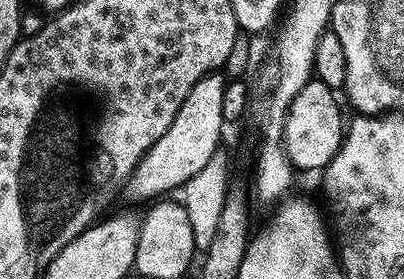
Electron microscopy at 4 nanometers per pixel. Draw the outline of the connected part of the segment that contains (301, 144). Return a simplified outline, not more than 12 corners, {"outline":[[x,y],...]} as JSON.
{"outline":[[317,77],[296,93],[282,147],[299,172],[321,172],[344,134],[334,90]]}

